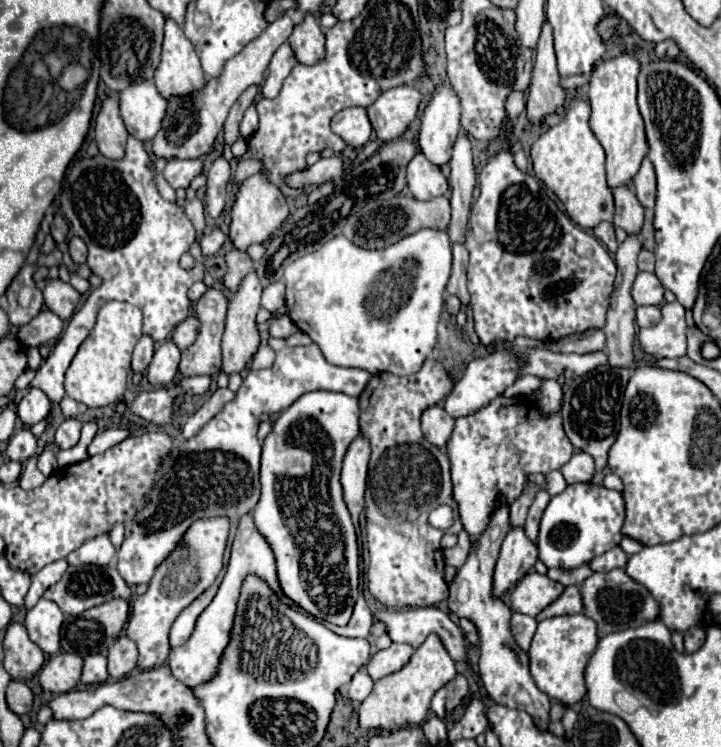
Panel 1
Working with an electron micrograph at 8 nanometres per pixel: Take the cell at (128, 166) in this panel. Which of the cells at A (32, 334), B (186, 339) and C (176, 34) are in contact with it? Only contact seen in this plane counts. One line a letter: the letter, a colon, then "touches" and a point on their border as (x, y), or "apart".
A: touches (60, 335)
B: touches (177, 324)
C: apart

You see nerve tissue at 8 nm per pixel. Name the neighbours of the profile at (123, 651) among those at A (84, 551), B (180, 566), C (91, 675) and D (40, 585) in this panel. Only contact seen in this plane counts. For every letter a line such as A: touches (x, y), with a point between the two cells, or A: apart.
A: apart
B: touches (136, 646)
C: touches (107, 668)
D: apart

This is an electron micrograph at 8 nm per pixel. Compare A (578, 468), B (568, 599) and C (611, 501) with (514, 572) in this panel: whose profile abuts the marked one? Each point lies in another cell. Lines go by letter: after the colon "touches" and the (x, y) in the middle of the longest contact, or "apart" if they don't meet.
A: apart
B: apart
C: touches (537, 551)

